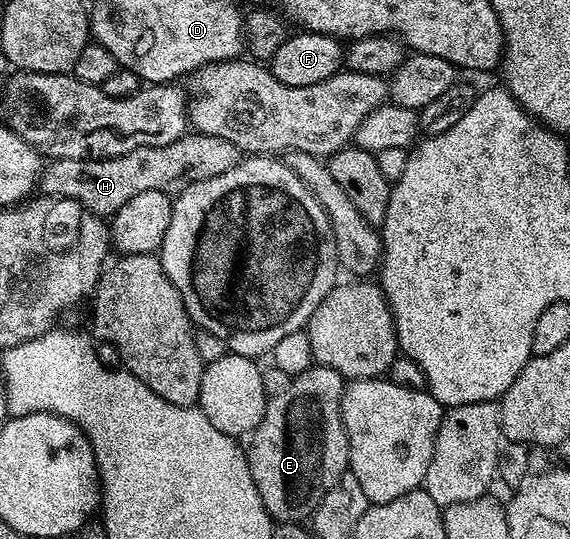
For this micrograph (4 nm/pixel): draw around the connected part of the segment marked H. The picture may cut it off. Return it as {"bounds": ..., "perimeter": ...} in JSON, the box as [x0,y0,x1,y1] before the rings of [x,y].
{"bounds":[40,131,239,218],"perimeter":[[[191,131],[176,142],[168,142],[168,146],[140,146],[107,160],[51,159],[40,177],[40,188],[45,195],[72,198],[95,216],[110,218],[124,202],[136,198],[136,194],[144,194],[144,190],[177,194],[196,182],[232,170],[239,159],[239,150],[232,142]]]}

